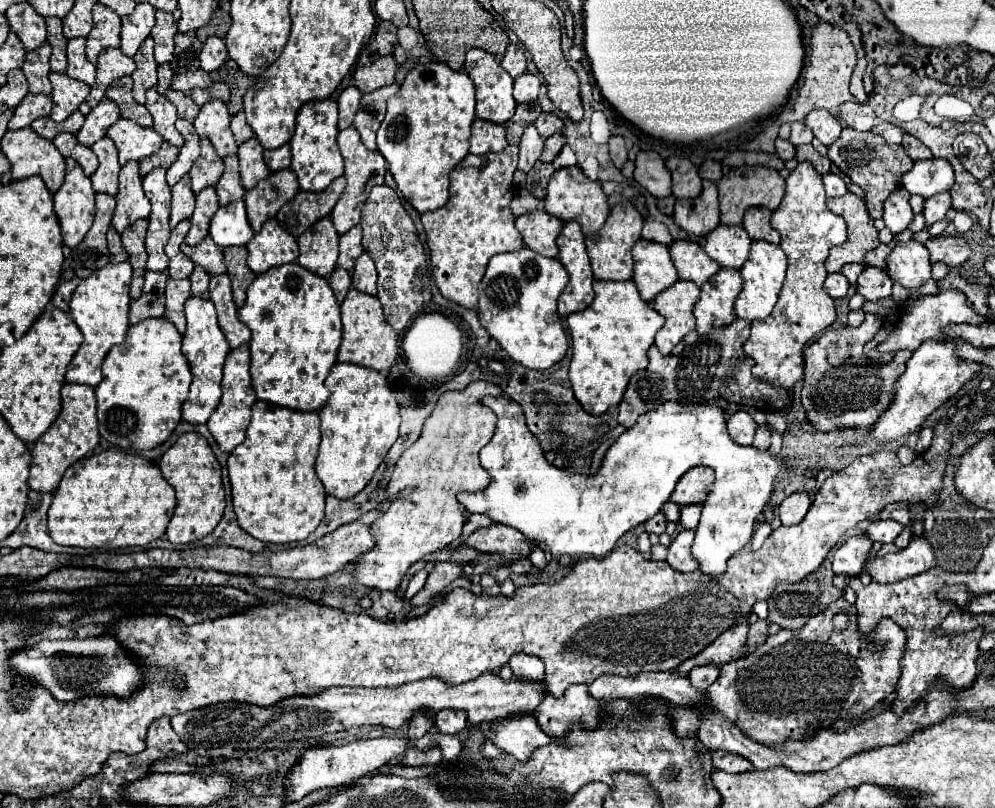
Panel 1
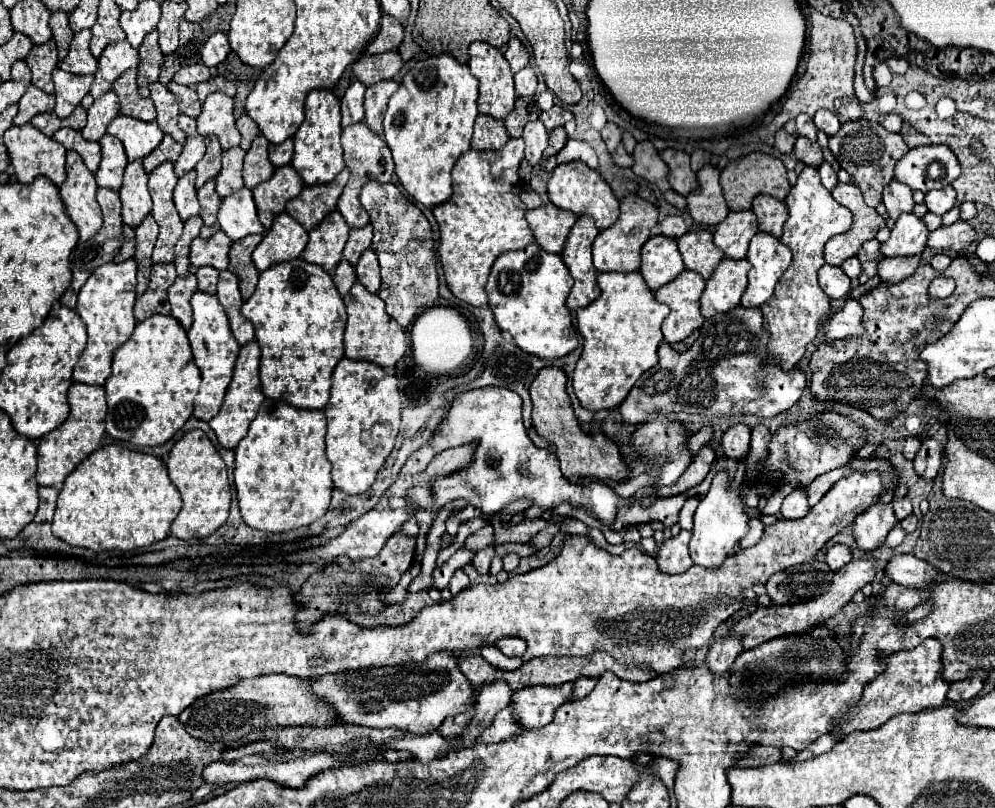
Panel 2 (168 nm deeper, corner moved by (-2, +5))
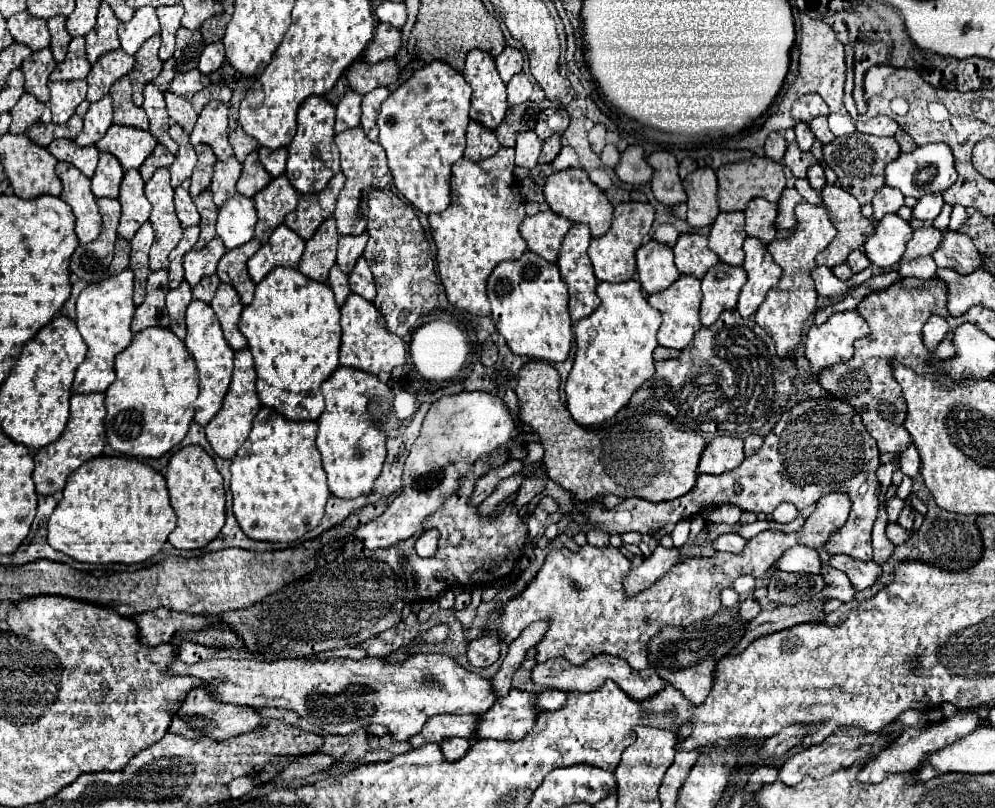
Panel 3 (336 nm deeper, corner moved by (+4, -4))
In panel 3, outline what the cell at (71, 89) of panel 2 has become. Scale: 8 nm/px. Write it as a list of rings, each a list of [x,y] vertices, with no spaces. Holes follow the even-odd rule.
[[[85,80],[49,82],[49,90],[51,90],[51,100],[47,102],[47,106],[53,112],[53,122],[65,124],[75,114],[75,108],[85,100],[87,82]]]

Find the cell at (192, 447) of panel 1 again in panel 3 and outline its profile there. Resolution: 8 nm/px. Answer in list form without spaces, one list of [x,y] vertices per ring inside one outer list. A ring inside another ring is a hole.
[[[185,446],[169,458],[165,480],[171,496],[171,506],[177,514],[177,526],[169,534],[169,542],[179,550],[195,550],[207,546],[225,524],[225,490],[215,462],[205,460],[205,450],[201,446]]]

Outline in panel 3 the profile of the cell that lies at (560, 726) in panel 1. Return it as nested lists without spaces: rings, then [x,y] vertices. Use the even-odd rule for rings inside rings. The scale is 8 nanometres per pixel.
[[[513,688],[509,696],[495,702],[481,714],[481,730],[477,738],[493,740],[521,740],[533,732],[541,708],[537,706],[537,692],[523,692]]]

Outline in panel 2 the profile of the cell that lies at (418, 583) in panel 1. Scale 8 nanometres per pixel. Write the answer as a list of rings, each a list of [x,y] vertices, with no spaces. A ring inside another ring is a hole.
[[[486,525],[478,532],[470,534],[464,542],[464,547],[468,550],[479,551],[487,546],[493,545],[494,528]]]

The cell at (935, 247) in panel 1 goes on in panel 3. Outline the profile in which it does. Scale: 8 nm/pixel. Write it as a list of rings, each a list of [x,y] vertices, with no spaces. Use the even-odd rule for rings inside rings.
[[[943,232],[941,246],[931,254],[937,266],[953,266],[955,270],[973,272],[979,268],[979,252],[973,246],[973,240],[961,232]]]

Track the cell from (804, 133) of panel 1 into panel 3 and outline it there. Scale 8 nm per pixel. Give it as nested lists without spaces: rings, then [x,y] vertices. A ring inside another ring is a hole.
[[[797,122],[797,124],[795,124],[795,134],[797,134],[797,144],[799,144],[799,148],[801,148],[803,152],[809,152],[811,144],[815,142],[815,136],[811,134],[809,126],[807,126],[805,122]]]

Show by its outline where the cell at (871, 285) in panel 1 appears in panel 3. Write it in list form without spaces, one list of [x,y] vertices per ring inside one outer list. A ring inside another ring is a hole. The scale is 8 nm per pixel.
[[[931,226],[931,228],[919,228],[919,230],[915,230],[913,238],[909,240],[909,248],[905,250],[901,262],[913,262],[919,256],[931,254],[937,248],[939,242],[941,242],[941,232],[937,228]]]

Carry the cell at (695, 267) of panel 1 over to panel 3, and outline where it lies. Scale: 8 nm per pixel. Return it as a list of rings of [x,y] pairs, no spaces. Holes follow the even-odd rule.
[[[681,234],[675,250],[675,266],[681,274],[691,274],[695,278],[703,278],[705,272],[719,262],[719,256],[709,250],[707,236],[701,234]]]

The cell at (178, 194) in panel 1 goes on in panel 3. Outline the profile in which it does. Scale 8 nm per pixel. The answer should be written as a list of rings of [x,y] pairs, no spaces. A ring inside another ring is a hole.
[[[181,184],[179,188],[175,188],[175,212],[179,216],[179,222],[183,228],[189,228],[193,224],[199,224],[199,212],[193,206],[193,200],[189,196],[189,188],[187,184]]]

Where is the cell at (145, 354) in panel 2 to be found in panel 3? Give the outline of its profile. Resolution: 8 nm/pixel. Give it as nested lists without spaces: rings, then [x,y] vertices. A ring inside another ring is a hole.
[[[145,328],[133,336],[133,342],[127,350],[115,356],[117,378],[105,392],[105,434],[113,450],[135,456],[135,458],[161,458],[173,446],[177,446],[193,420],[195,398],[199,394],[197,370],[191,354],[185,344],[169,328]]]

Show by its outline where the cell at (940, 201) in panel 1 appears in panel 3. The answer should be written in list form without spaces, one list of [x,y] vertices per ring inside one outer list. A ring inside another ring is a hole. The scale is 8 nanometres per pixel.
[[[929,194],[925,198],[919,198],[917,206],[913,208],[913,216],[917,220],[929,220],[929,222],[933,222],[937,218],[937,214],[941,212],[943,204],[945,202],[943,202],[941,194]]]

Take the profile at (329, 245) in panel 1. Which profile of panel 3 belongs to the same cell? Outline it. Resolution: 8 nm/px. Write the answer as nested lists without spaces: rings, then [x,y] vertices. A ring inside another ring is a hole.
[[[327,218],[311,240],[305,242],[305,252],[299,262],[299,272],[311,280],[327,282],[329,270],[337,258],[339,232],[333,218]]]

